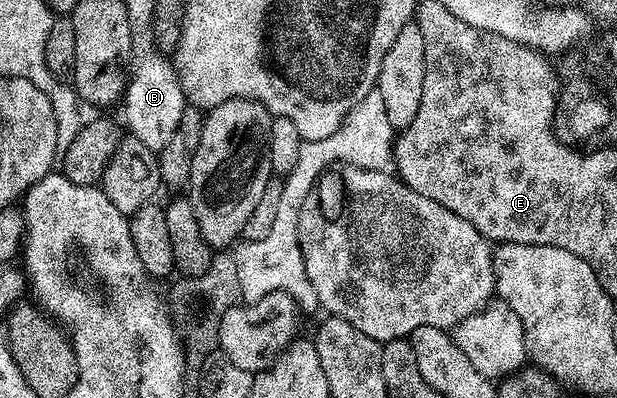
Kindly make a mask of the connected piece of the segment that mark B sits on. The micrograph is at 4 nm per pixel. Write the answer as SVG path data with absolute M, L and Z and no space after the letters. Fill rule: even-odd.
M164 55L155 56L142 58L137 63L136 70L134 65L126 81L122 106L124 105L123 120L126 122L127 132L146 143L146 147L158 151L166 147L166 143L170 143L170 135L174 135L174 127L178 127L178 119L182 119L186 102L171 60Z

